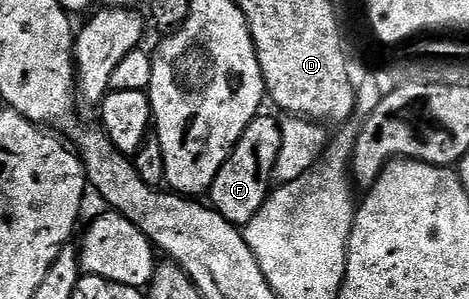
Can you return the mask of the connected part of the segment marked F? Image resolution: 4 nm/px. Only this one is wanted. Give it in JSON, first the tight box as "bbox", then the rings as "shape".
{"bbox":[207,114,281,226],"shape":[[[259,114],[249,123],[247,130],[239,138],[239,142],[231,150],[227,162],[215,174],[215,182],[207,193],[212,207],[216,208],[227,222],[244,226],[259,214],[269,197],[271,185],[274,183],[272,171],[275,170],[276,159],[281,146],[281,125],[278,117]]]}

